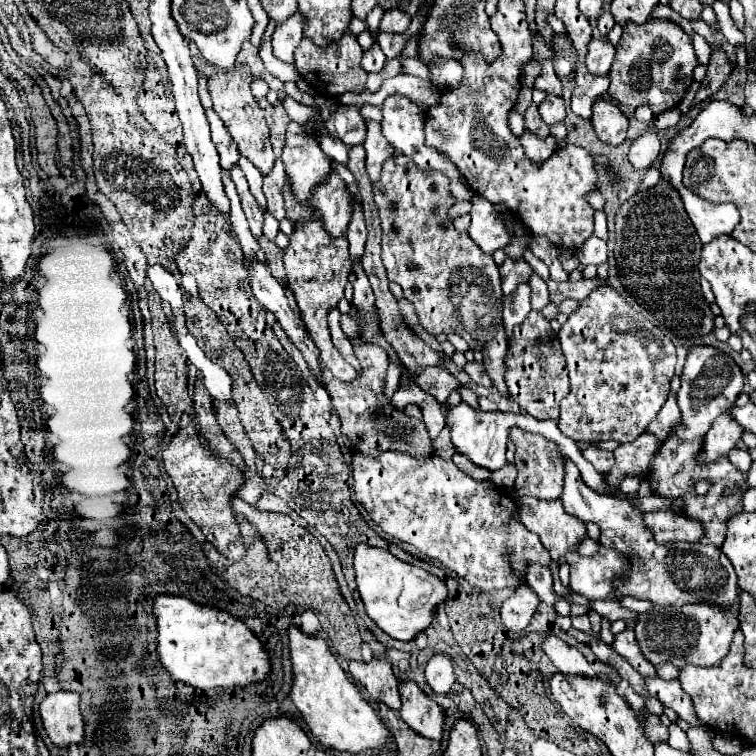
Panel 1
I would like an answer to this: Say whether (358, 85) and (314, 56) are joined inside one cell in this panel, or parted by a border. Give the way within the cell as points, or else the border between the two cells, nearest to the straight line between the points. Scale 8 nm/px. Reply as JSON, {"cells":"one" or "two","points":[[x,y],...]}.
{"cells":"one","points":[[348,80]]}

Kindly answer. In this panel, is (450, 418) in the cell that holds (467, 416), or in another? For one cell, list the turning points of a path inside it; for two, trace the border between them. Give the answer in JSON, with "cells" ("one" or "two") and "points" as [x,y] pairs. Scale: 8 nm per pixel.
{"cells":"one","points":[[458,418]]}

